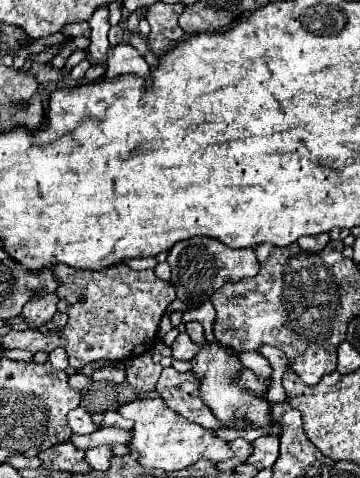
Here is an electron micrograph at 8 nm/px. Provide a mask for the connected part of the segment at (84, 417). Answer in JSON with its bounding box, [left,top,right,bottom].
[68,408,98,434]

